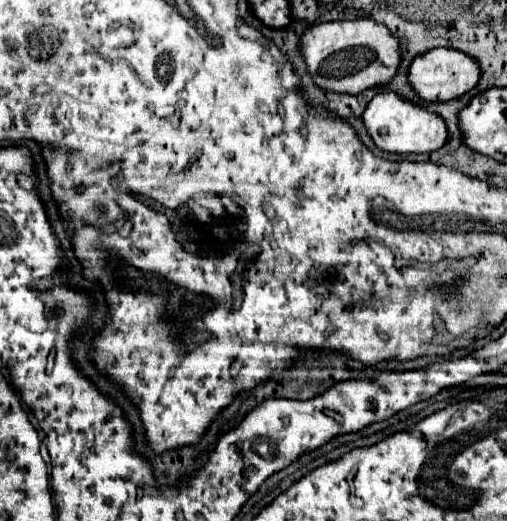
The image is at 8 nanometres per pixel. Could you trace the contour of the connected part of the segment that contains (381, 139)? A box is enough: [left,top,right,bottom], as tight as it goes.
[362,92,446,154]

